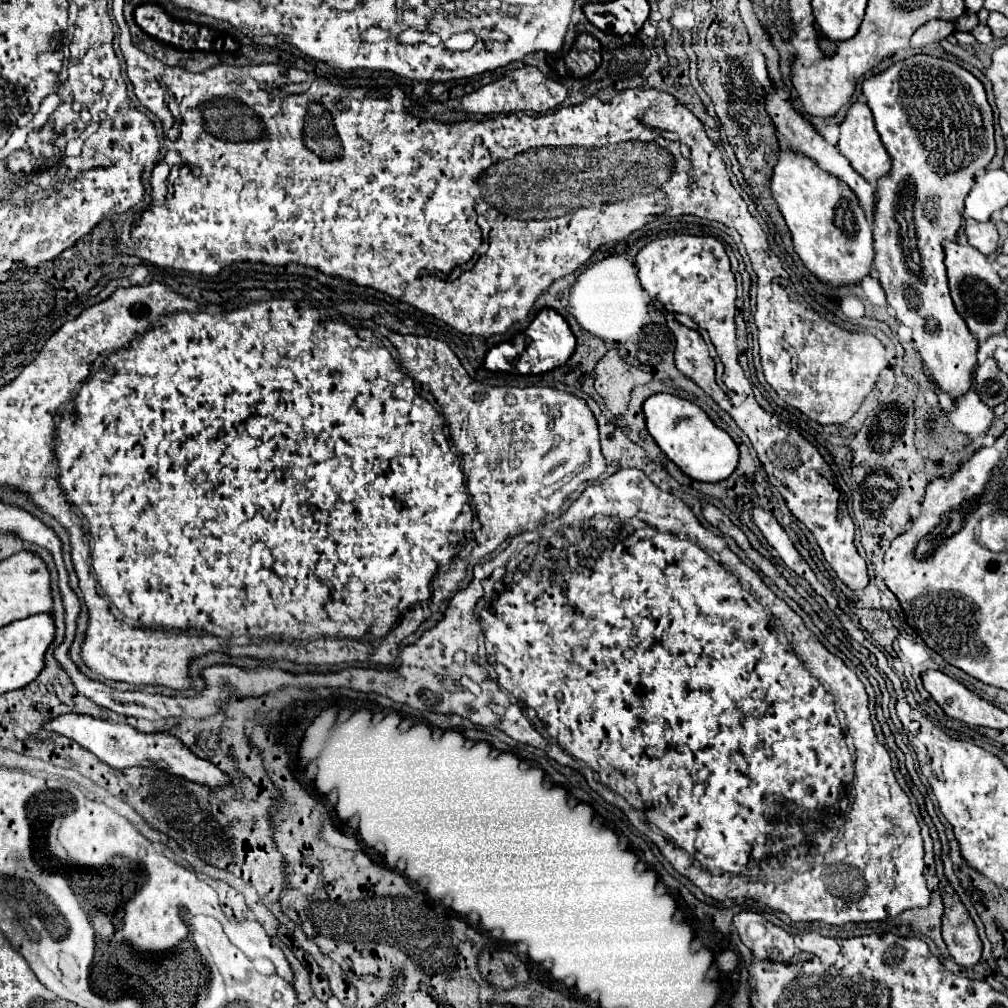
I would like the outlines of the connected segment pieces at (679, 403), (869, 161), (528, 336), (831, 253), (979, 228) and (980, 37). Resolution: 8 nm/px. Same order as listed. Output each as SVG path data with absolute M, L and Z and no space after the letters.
M654 394L644 402L646 428L662 448L662 452L690 478L700 482L722 482L738 466L738 446L736 442L720 430L696 404L682 400L672 394Z
M854 102L848 108L846 118L840 124L838 148L848 158L852 168L858 174L862 174L870 184L876 184L876 180L890 170L890 156L888 156L888 152L886 152L886 148L884 148L884 144L880 140L880 134L874 128L874 118L872 118L872 112L870 112L866 102Z
M542 308L524 332L512 336L506 342L492 346L486 354L484 366L492 372L502 370L510 374L542 374L562 366L574 354L574 344L576 344L576 338L568 322L552 308Z
M778 148L770 188L792 232L794 250L812 274L822 282L840 286L860 282L872 272L872 224L866 220L858 196L850 192L848 184L830 176L830 172L822 172L802 152Z
M966 218L964 226L966 226L966 238L968 238L970 246L980 250L982 254L990 254L990 252L996 250L998 232L996 232L996 226L990 220L978 222L978 220Z
M978 24L974 30L972 30L972 34L974 34L976 40L982 42L982 44L994 44L994 42L996 42L992 30L990 30L987 25Z

